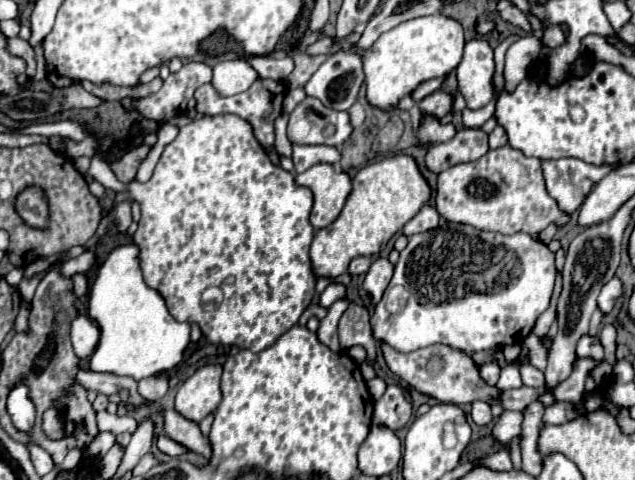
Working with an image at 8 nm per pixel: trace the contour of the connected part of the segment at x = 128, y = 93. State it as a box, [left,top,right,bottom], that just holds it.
[82,77,164,101]

